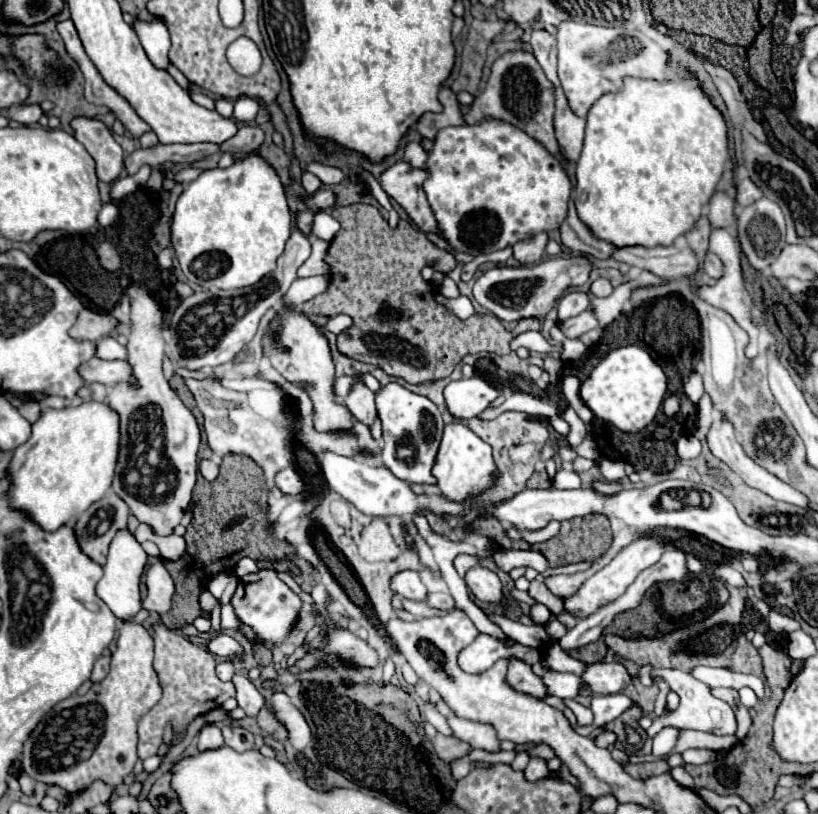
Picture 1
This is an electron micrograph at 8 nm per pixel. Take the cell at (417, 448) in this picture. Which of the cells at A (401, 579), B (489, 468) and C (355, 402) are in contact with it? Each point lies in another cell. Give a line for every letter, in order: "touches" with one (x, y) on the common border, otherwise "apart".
A: apart
B: touches (436, 455)
C: touches (375, 405)

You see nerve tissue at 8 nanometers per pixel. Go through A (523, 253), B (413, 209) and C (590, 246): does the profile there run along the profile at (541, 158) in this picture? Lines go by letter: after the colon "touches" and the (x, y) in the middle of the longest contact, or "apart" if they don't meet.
A: touches (530, 237)
B: touches (429, 202)
C: touches (566, 214)

